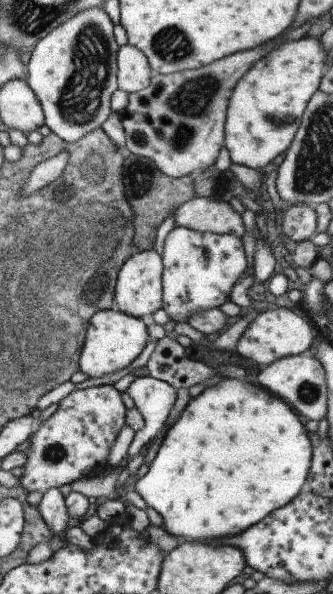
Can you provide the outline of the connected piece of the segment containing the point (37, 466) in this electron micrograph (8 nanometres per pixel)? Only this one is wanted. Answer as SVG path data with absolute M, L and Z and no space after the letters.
M115 386L75 389L59 402L56 412L41 422L39 430L29 438L30 446L25 450L27 464L23 466L24 474L18 478L19 485L28 494L45 494L53 488L96 475L107 464L115 440L126 426L127 410Z

